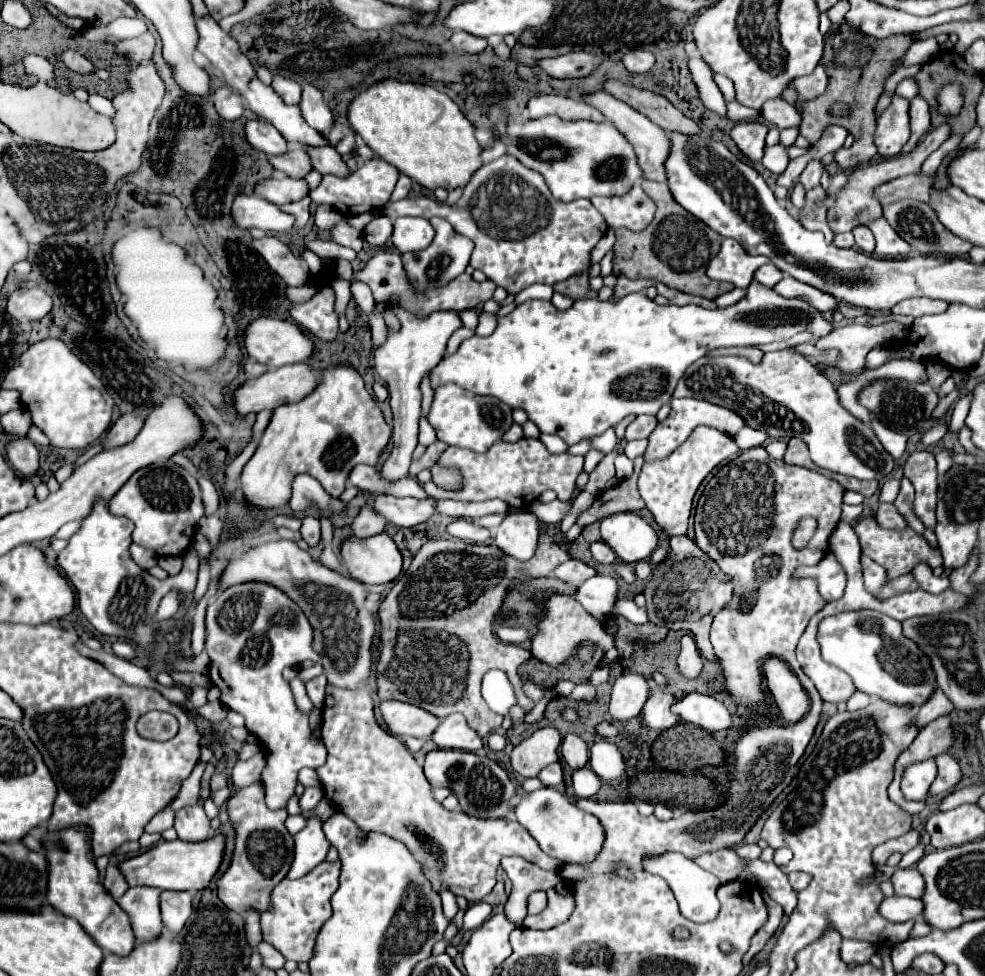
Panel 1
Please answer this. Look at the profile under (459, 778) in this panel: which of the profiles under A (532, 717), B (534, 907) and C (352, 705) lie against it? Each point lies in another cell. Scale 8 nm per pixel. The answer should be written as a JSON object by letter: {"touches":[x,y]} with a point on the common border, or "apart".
{"A":"apart","B":"apart","C":{"touches":[482,818]}}

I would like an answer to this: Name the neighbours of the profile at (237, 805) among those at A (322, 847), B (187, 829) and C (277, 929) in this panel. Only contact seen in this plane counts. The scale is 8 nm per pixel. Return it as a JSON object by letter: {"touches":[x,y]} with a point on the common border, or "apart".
{"A":{"touches":[293,856]},"B":"apart","C":{"touches":[270,895]}}

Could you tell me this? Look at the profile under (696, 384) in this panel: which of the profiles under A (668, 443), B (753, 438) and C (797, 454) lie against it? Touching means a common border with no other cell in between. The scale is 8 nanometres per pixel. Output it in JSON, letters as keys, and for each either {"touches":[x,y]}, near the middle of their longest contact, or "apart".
{"A":{"touches":[715,404]},"B":{"touches":[755,428]},"C":{"touches":[808,451]}}

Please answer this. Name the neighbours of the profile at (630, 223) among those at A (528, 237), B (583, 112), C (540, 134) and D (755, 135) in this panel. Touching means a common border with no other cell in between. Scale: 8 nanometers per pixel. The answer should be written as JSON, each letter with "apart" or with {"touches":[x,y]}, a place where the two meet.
{"A":{"touches":[600,213]},"B":"apart","C":{"touches":[615,195]},"D":"apart"}

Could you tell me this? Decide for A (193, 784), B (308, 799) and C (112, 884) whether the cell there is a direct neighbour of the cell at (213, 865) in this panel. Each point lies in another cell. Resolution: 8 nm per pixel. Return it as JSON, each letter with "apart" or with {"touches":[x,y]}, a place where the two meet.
{"A":"apart","B":"apart","C":{"touches":[124,874]}}

